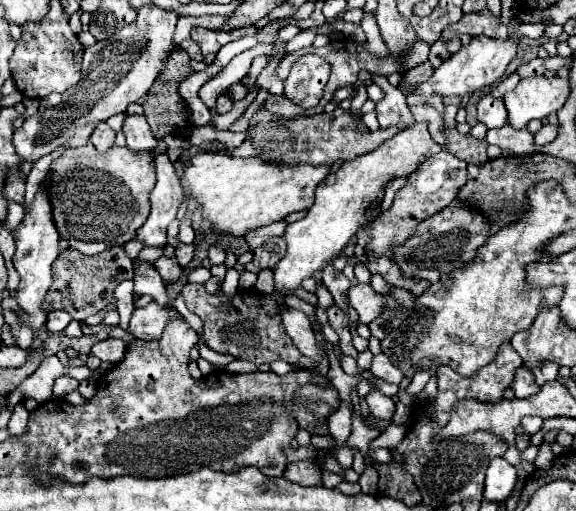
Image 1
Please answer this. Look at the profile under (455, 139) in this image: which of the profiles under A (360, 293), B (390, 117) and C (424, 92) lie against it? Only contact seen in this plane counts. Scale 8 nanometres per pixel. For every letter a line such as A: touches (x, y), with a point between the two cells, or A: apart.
A: apart
B: apart
C: apart

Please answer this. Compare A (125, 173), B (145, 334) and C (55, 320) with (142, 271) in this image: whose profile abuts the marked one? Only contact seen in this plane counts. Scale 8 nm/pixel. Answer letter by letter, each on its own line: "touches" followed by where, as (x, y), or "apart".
A: apart
B: touches (159, 304)
C: apart

